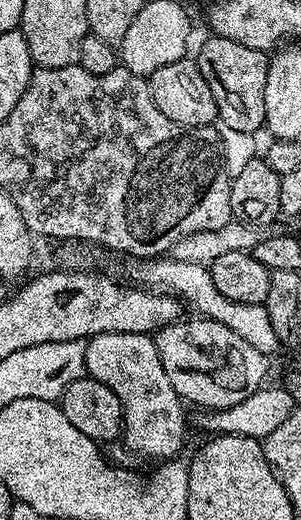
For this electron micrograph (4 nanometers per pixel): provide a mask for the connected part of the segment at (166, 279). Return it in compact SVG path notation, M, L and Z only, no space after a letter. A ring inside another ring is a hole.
M146 258L135 264L138 265L131 270L131 278L129 277L135 285L173 296L184 304L186 300L187 306L194 311L191 313L220 322L228 326L228 330L236 330L236 334L240 334L240 338L244 338L247 344L260 350L263 357L270 358L280 347L278 335L272 326L272 318L268 318L265 304L241 304L224 297L213 284L207 265L189 264L173 258Z

